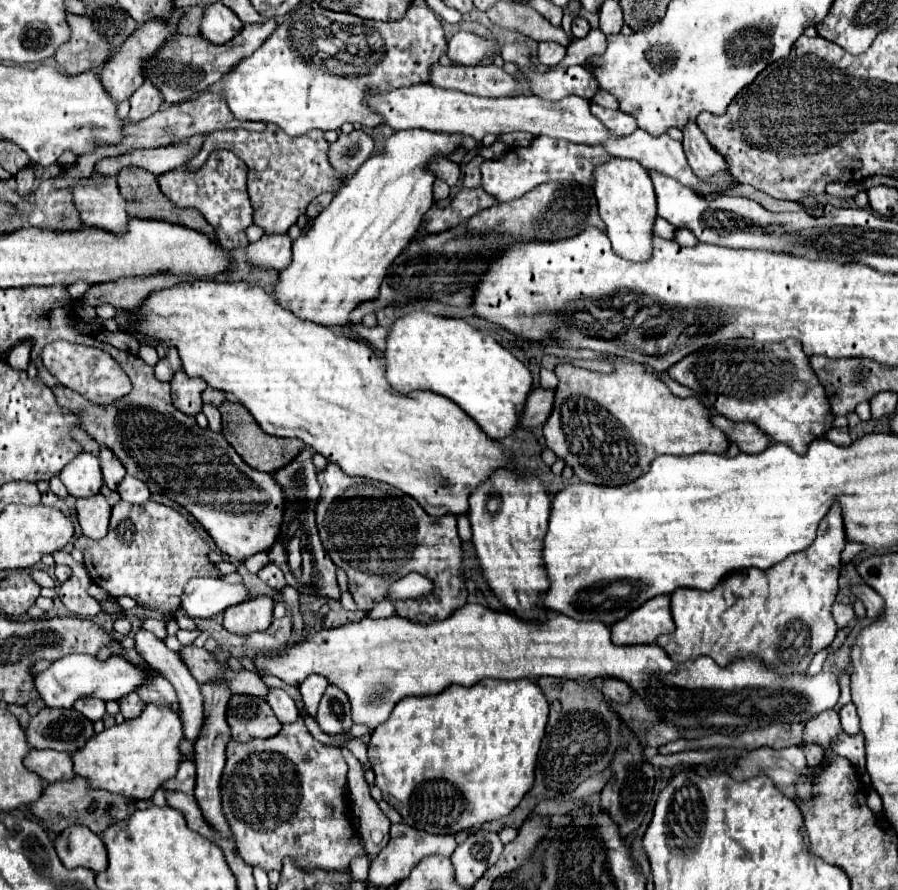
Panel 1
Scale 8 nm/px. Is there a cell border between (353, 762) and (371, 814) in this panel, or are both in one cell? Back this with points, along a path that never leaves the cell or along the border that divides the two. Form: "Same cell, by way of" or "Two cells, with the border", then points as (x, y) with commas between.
Same cell, by way of (359, 788)

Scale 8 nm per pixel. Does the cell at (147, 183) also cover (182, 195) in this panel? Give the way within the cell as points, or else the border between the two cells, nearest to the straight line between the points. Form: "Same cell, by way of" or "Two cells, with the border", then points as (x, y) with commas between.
Two cells, with the border (157, 176), (157, 181), (163, 195), (179, 207), (198, 209), (215, 230), (216, 240)

